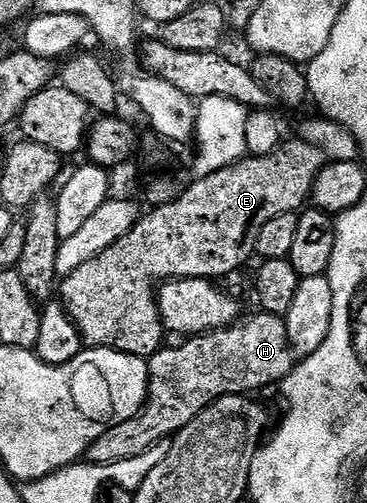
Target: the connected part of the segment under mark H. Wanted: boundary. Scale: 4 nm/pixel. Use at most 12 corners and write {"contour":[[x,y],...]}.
{"contour":[[259,312],[150,359],[153,393],[92,466],[174,439],[226,394],[290,379],[286,317]]}

